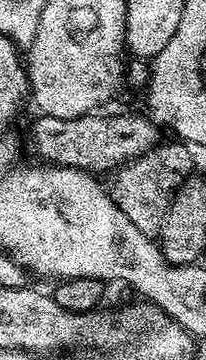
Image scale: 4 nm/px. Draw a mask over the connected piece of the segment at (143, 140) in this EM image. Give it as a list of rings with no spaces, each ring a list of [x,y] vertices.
[[[44,114],[30,127],[30,151],[35,160],[55,167],[71,167],[91,173],[109,173],[130,160],[141,159],[160,143],[159,124],[142,115],[52,117]]]

